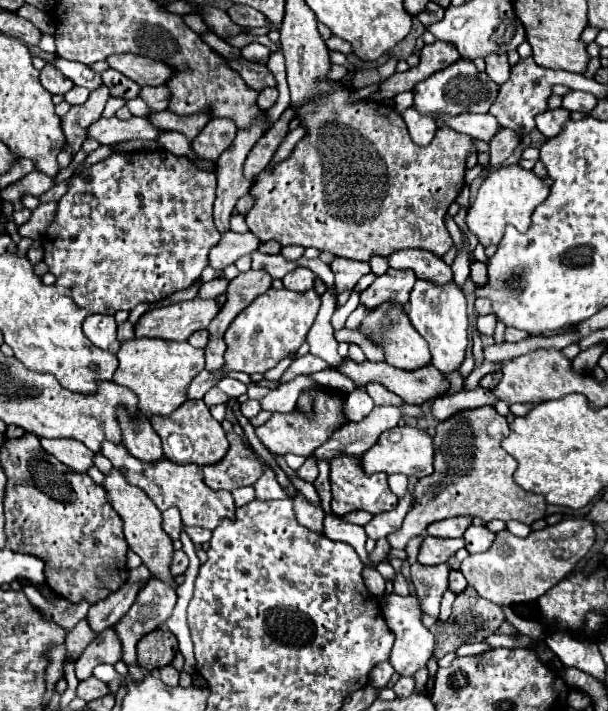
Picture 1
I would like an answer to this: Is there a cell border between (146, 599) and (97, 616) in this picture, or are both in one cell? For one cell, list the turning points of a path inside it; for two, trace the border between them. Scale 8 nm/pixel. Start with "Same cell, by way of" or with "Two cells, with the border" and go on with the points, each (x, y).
Two cells, with the border (114, 626), (130, 610), (143, 583)

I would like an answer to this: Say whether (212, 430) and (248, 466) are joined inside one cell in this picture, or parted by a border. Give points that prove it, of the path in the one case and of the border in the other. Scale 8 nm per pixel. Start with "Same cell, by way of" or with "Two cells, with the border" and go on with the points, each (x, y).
Two cells, with the border (201, 468), (218, 463), (218, 461), (224, 458), (229, 449), (226, 432)

